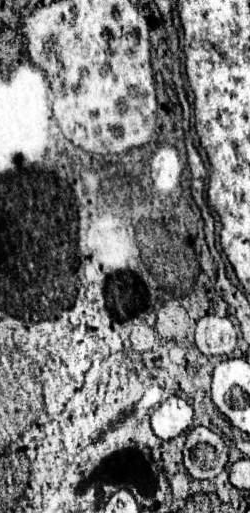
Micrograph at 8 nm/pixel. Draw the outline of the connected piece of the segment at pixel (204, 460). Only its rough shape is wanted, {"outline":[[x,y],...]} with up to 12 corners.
{"outline":[[211,430],[187,434],[183,464],[211,480],[227,464],[227,446]]}

